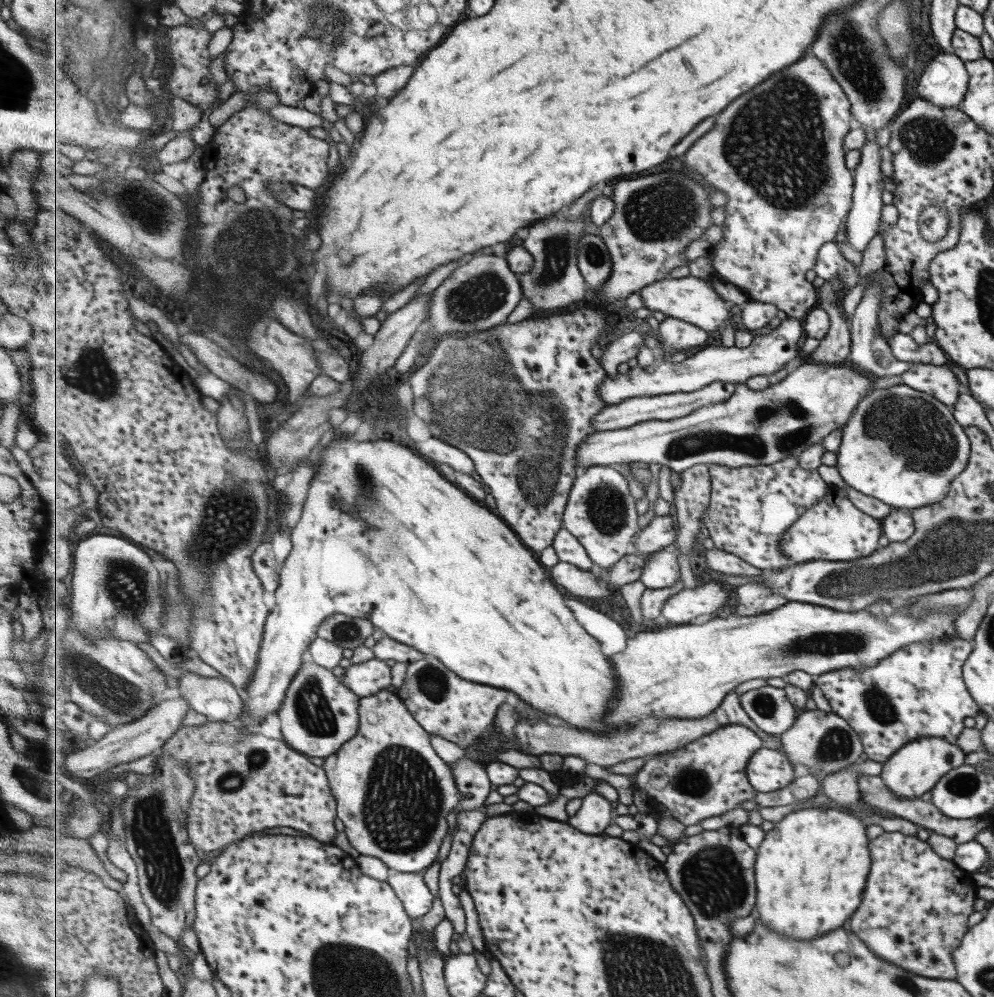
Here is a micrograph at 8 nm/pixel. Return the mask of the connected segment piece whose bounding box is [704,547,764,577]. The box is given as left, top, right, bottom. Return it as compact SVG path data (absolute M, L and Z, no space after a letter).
M716 547L706 550L704 557L710 569L729 576L757 577L764 573L743 558Z

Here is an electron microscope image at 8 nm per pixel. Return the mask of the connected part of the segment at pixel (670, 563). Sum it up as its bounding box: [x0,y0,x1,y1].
[640,549,681,590]

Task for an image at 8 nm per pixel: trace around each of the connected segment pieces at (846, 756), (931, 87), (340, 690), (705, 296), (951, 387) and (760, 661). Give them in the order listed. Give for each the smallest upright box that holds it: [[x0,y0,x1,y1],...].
[[779,709,861,780],[917,52,968,108],[278,662,360,759],[639,275,734,332],[900,362,962,406],[609,599,960,724]]

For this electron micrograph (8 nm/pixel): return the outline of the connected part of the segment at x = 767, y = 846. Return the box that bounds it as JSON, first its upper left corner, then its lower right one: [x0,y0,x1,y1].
[757,808,869,940]

